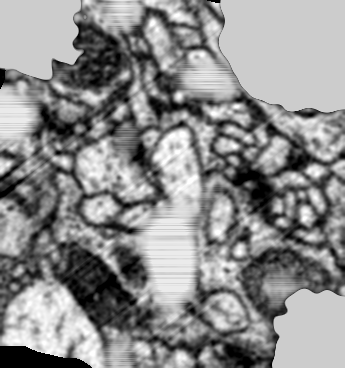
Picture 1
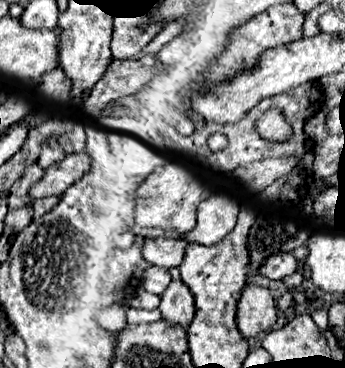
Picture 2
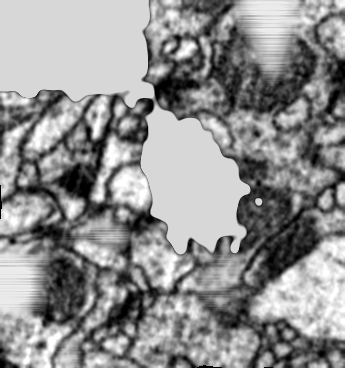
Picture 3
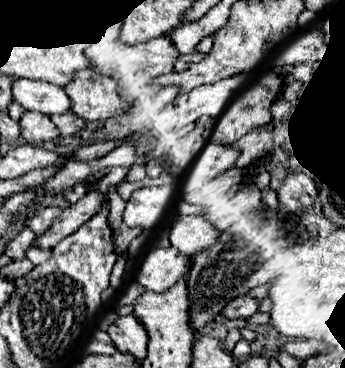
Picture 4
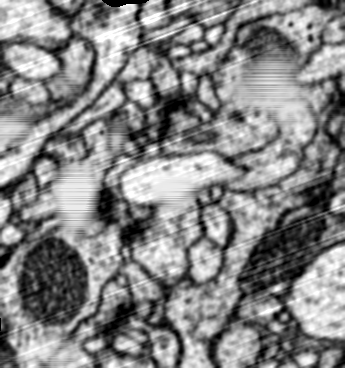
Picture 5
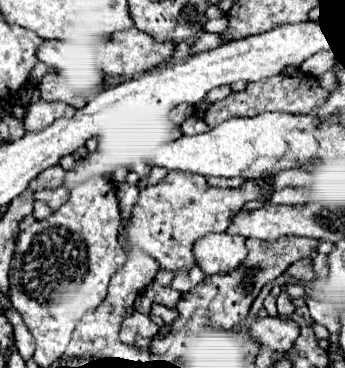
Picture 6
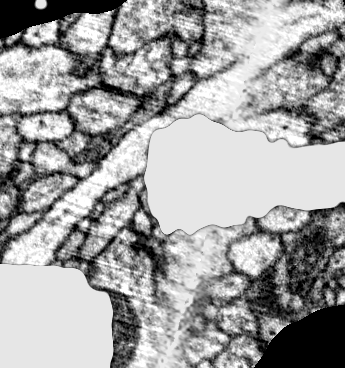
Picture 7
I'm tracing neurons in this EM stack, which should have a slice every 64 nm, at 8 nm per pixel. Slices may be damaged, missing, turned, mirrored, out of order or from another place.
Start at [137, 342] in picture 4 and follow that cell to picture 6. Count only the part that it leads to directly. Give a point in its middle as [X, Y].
[167, 297]

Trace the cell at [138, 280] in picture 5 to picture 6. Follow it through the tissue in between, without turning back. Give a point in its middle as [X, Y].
[186, 280]

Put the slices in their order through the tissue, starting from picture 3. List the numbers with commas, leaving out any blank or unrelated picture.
3, 1, 5, 2, 4, 7, 6

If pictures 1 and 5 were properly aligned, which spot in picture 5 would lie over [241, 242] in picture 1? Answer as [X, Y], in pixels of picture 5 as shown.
[225, 111]

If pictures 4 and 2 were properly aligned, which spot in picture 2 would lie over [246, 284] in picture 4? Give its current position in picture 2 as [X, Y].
[297, 239]

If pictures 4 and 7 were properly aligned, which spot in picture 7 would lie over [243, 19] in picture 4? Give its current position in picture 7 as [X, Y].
[218, 5]

